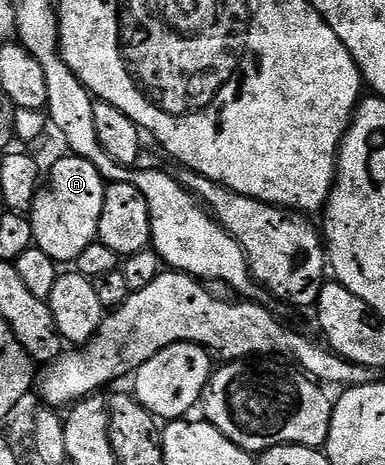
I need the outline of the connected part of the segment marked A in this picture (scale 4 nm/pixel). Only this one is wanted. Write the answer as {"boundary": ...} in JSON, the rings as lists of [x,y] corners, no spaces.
{"boundary":[[[72,153],[66,154],[66,159],[61,159],[49,171],[49,180],[42,182],[37,188],[37,196],[33,202],[31,218],[33,221],[33,241],[37,248],[47,257],[51,257],[59,265],[72,264],[97,239],[99,217],[103,213],[103,197],[107,186],[102,179],[99,169],[91,161],[81,159]]]}

